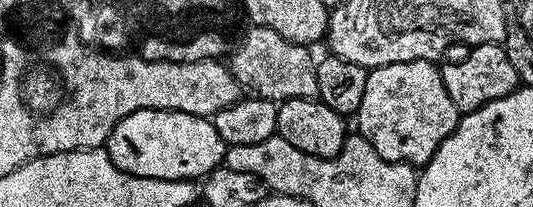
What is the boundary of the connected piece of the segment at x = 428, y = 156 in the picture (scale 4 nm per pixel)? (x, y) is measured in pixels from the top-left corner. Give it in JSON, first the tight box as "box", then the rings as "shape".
{"box":[354,59,461,168],"shape":[[[415,59],[405,63],[391,63],[385,67],[371,68],[366,77],[366,93],[362,93],[362,105],[356,110],[354,122],[358,126],[358,134],[382,157],[387,163],[409,163],[411,167],[423,168],[429,163],[442,141],[454,133],[460,124],[461,112],[450,99],[446,85],[440,76],[440,67],[435,62],[426,59]]]}

